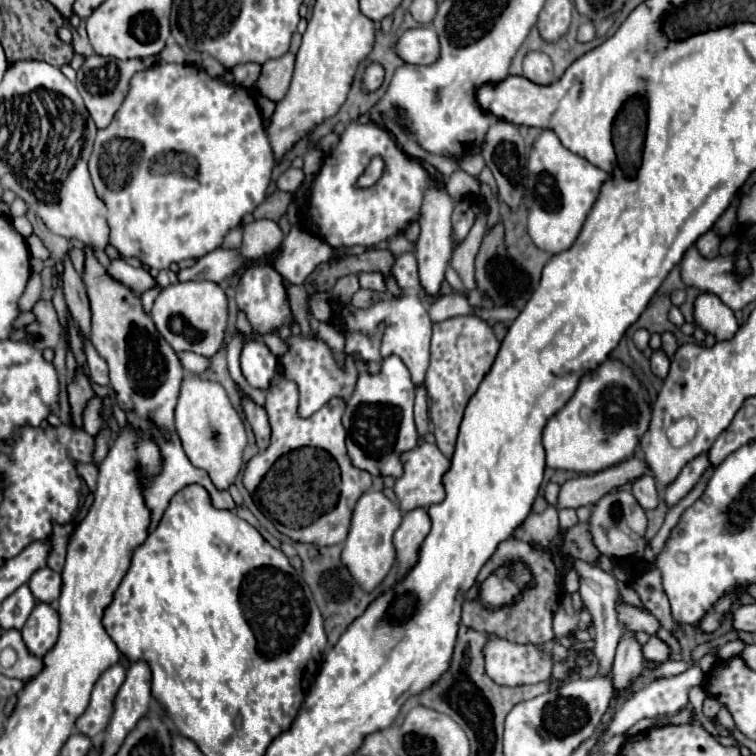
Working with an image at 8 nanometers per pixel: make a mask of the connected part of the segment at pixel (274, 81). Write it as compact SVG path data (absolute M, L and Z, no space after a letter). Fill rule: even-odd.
M290 51L278 59L270 59L268 63L264 63L262 73L256 81L256 87L260 89L260 93L276 103L282 101L292 81L294 63L296 63L296 55Z

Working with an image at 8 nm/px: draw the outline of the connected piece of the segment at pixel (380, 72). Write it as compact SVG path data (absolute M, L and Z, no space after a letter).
M372 63L372 65L366 67L366 71L364 71L364 87L368 91L378 89L382 85L382 79L384 79L384 69L380 65Z

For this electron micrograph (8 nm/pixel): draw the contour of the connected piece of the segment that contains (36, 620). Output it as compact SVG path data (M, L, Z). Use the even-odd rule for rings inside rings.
M38 603L22 627L22 637L32 655L44 657L58 639L58 613L50 603Z

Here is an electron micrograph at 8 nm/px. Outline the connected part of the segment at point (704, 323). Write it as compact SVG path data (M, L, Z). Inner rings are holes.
M704 293L694 301L694 319L704 329L716 335L716 339L730 339L738 331L738 321L730 307L720 303L712 293Z

